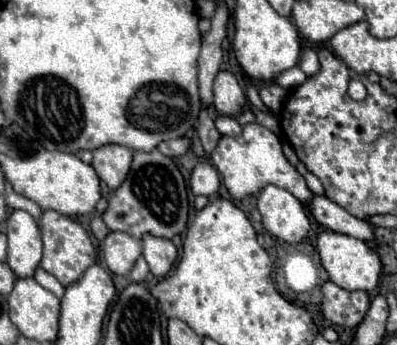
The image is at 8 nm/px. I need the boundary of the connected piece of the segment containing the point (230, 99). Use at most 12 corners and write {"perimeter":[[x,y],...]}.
{"perimeter":[[218,72],[214,108],[236,116],[247,103],[238,78]]}

